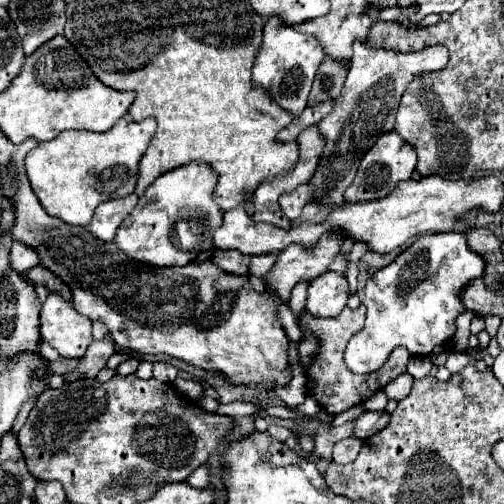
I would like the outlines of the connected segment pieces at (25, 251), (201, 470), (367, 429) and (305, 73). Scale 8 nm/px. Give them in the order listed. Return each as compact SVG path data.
M13 242L11 248L11 268L15 268L17 272L27 272L29 268L39 264L39 256L35 256L35 252L31 252L31 248Z
M203 464L203 466L199 466L189 478L187 478L187 484L191 484L191 486L195 486L195 488L205 488L205 486L209 486L209 464Z
M363 412L363 414L355 420L353 436L365 440L365 438L373 436L375 432L379 432L387 422L389 422L389 414L387 414L387 412Z
M267 20L263 32L263 44L259 48L255 66L251 70L253 84L267 88L281 108L289 110L293 116L299 116L307 106L307 96L323 56L325 56L323 44L319 44L319 40L315 40L313 36L295 32L293 28L283 28L279 20Z

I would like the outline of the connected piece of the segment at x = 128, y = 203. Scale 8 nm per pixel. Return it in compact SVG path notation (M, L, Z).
M129 194L119 200L109 200L109 202L99 204L99 208L95 210L95 216L89 224L93 236L99 240L105 240L105 242L111 242L115 236L115 230L119 228L123 218L135 208L137 200L139 200L137 194Z

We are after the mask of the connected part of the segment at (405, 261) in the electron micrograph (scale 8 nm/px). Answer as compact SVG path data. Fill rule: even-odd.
M465 232L419 236L389 266L369 278L365 286L367 320L345 348L347 368L369 374L383 366L395 346L405 346L413 356L427 356L435 346L447 344L455 334L457 316L465 310L459 292L483 272L483 256L467 246Z

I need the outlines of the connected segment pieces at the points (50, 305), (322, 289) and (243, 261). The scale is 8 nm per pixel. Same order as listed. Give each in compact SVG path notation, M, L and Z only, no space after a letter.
M55 292L47 294L39 320L41 338L47 340L61 356L79 358L93 342L91 320L75 312L73 304L55 296Z
M325 272L317 276L307 290L305 310L313 316L335 318L347 306L349 284L347 278L339 272Z
M211 250L209 262L215 264L217 268L223 268L223 272L231 272L231 274L247 274L247 264L249 258L243 256L237 250Z

